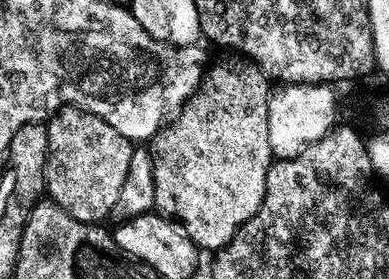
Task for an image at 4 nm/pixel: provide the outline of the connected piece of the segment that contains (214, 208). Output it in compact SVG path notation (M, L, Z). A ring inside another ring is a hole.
M246 59L235 60L239 61L231 61L228 65L215 66L214 64L204 76L202 84L199 85L199 90L183 106L182 113L179 114L170 127L164 128L161 135L156 136L153 141L153 152L156 157L155 209L162 216L178 225L183 230L183 234L200 250L211 249L210 251L218 251L222 249L224 245L229 244L233 239L236 231L259 210L263 202L263 196L265 195L265 179L273 160L269 145L269 99L273 92L272 82L254 63Z

